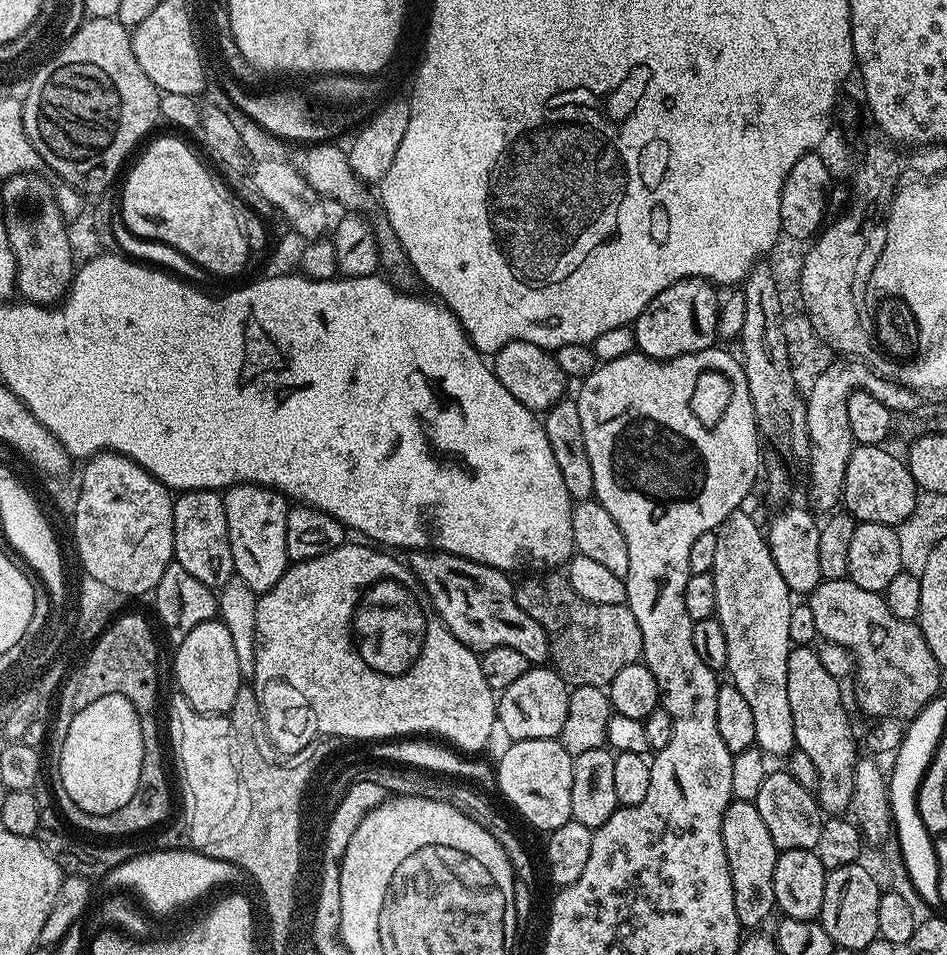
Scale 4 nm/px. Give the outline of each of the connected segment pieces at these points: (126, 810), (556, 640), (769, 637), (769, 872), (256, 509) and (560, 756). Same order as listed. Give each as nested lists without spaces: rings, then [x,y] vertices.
[[[161,738],[147,740],[144,744],[144,757],[142,758],[142,770],[140,771],[140,782],[136,793],[127,801],[122,808],[105,816],[90,815],[84,808],[79,807],[63,794],[57,795],[56,804],[60,812],[76,828],[84,832],[93,832],[96,836],[128,836],[131,832],[144,832],[155,824],[160,824],[168,816],[172,808],[172,796],[168,793],[168,776],[164,773],[164,756],[160,753],[162,746]]]
[[[536,575],[540,576],[528,576],[521,584],[515,585],[516,601],[548,635],[551,667],[556,669],[565,684],[572,688],[604,688],[622,666],[635,664],[643,657],[642,630],[638,630],[638,618],[634,618],[627,603],[602,606],[586,602],[586,598],[574,594],[563,575]]]
[[[737,510],[721,522],[716,529],[718,546],[714,549],[714,598],[716,599],[716,621],[726,634],[727,679],[746,698],[754,714],[755,747],[769,757],[787,758],[796,748],[794,738],[794,717],[790,714],[790,698],[786,694],[786,666],[794,645],[790,642],[790,610],[794,603],[794,593],[786,586],[786,578],[778,574],[765,533],[756,525],[756,520],[745,510]]]
[[[733,799],[729,804],[726,814],[722,818],[722,846],[726,846],[726,862],[730,866],[730,878],[734,886],[734,910],[738,910],[740,927],[744,930],[759,929],[756,927],[776,908],[774,866],[778,849],[774,846],[774,838],[770,838],[770,830],[766,830],[766,822],[762,822],[762,814],[758,814],[753,801]]]
[[[236,484],[223,493],[224,509],[226,510],[226,526],[230,538],[232,551],[232,570],[235,575],[250,586],[258,594],[269,592],[282,578],[282,574],[290,567],[286,554],[286,518],[290,507],[284,493],[277,492],[275,488],[266,488],[262,484]]]
[[[559,739],[518,740],[507,746],[509,748],[500,756],[500,764],[495,765],[499,794],[520,811],[526,823],[541,828],[541,833],[552,832],[572,819],[570,786],[574,758],[560,745]]]

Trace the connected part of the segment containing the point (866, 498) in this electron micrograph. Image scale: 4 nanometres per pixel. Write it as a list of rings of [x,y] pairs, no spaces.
[[[856,444],[853,447],[852,453],[850,454],[850,462],[846,462],[846,482],[844,483],[844,494],[842,497],[842,508],[843,511],[847,512],[849,516],[852,517],[853,520],[861,523],[861,524],[890,524],[893,526],[900,525],[904,519],[910,517],[911,512],[915,508],[918,489],[916,483],[914,482],[914,478],[910,474],[910,470],[908,469],[907,463],[903,459],[900,460],[895,456],[892,452],[887,452],[887,447],[878,445],[878,444]]]

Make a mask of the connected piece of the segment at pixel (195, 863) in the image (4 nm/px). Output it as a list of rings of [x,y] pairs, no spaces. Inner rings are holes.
[[[183,847],[144,852],[141,856],[132,856],[129,860],[122,861],[121,864],[113,863],[102,877],[102,883],[109,888],[109,893],[131,894],[153,917],[168,918],[172,916],[171,912],[202,899],[211,888],[228,884],[238,875],[236,865],[218,858],[208,858],[200,850]]]

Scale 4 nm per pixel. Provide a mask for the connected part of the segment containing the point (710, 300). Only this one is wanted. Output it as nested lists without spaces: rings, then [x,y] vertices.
[[[687,276],[685,280],[674,282],[669,288],[662,290],[662,294],[655,296],[646,306],[646,310],[642,310],[640,317],[634,321],[637,349],[655,360],[669,360],[713,347],[718,340],[716,323],[721,303],[715,291],[717,292],[717,289],[712,281],[703,280],[700,276]]]

